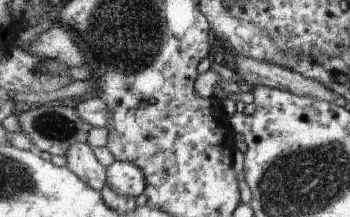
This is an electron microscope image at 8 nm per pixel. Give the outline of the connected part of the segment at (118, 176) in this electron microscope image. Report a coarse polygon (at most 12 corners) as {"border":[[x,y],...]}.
{"border":[[115,160],[106,185],[118,195],[138,198],[147,187],[143,170]]}

